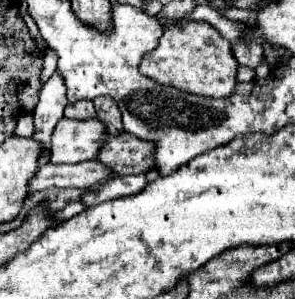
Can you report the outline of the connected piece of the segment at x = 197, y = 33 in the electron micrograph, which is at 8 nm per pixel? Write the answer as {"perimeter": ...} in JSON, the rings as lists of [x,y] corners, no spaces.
{"perimeter":[[[186,19],[168,25],[158,47],[148,51],[140,63],[140,73],[160,85],[172,85],[204,97],[228,97],[236,87],[236,69],[238,61],[232,57],[232,45],[212,25]]]}

